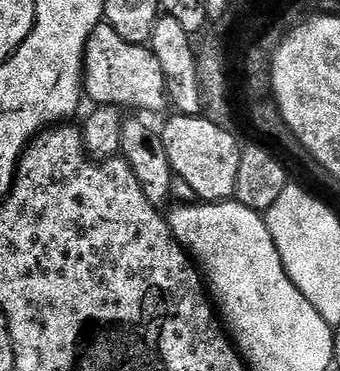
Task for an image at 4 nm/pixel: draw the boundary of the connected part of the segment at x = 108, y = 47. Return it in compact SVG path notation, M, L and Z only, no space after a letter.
M101 25L90 33L84 50L82 91L96 105L123 109L137 107L140 111L160 111L169 106L162 66L147 46L130 44L109 25Z

